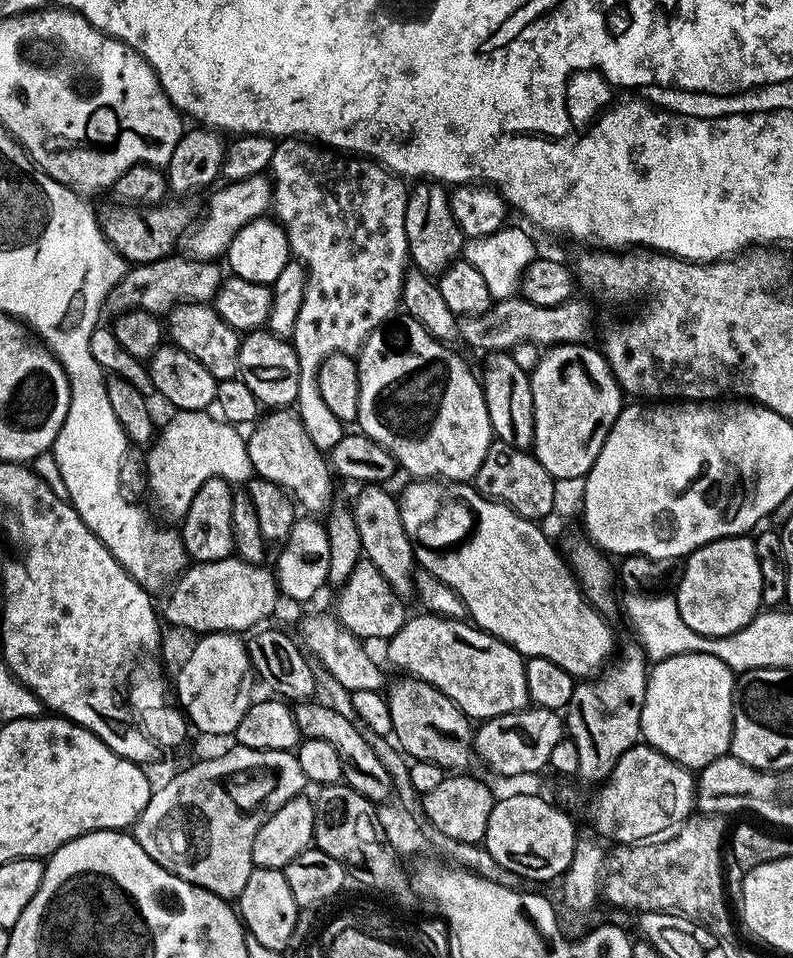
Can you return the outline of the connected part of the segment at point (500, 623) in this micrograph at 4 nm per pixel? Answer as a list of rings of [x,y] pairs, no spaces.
[[[413,479],[412,484],[404,488],[404,493],[399,493],[400,513],[402,514],[402,526],[406,526],[406,534],[412,539],[412,549],[416,555],[417,565],[423,571],[434,574],[434,578],[442,578],[446,586],[450,586],[462,598],[462,602],[468,608],[468,616],[471,623],[481,628],[484,632],[489,632],[491,636],[497,636],[500,640],[505,640],[514,650],[518,650],[520,655],[525,658],[541,656],[554,666],[562,666],[562,670],[569,672],[574,678],[592,678],[597,675],[613,659],[614,648],[612,652],[612,628],[607,624],[605,617],[594,608],[583,592],[580,591],[580,585],[576,583],[576,577],[565,557],[544,537],[544,532],[539,523],[535,520],[522,518],[514,510],[510,510],[505,504],[499,504],[496,500],[490,500],[488,497],[476,491],[475,487],[468,482],[449,482],[446,480],[418,480]]]

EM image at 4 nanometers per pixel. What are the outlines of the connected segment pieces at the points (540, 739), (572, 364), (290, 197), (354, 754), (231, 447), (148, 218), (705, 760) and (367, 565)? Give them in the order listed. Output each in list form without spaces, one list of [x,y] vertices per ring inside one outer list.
[[[526,707],[520,712],[511,712],[495,716],[483,721],[474,732],[474,752],[490,773],[497,776],[512,774],[537,775],[541,769],[544,770],[549,762],[550,753],[554,746],[565,737],[566,726],[560,712],[550,711],[548,708]]]
[[[581,342],[545,347],[540,353],[540,361],[530,372],[534,394],[534,442],[531,451],[558,482],[579,481],[588,475],[626,403],[626,394],[614,378],[603,351],[599,347],[587,348],[586,345]]]
[[[284,138],[277,143],[270,179],[271,211],[284,227],[289,253],[308,269],[302,310],[298,310],[298,322],[294,322],[294,334],[290,338],[300,367],[294,411],[304,423],[314,446],[331,450],[346,434],[346,424],[334,418],[334,413],[326,406],[318,390],[318,370],[327,356],[339,352],[359,353],[369,334],[397,315],[405,273],[410,268],[406,242],[406,202],[410,188],[404,185],[407,183],[401,177],[375,160],[337,152],[307,138]]]
[[[300,702],[295,705],[294,711],[301,737],[330,742],[330,746],[334,746],[334,750],[338,750],[338,758],[342,758],[343,783],[354,791],[363,793],[366,799],[380,802],[387,796],[391,797],[393,795],[391,778],[385,767],[377,759],[377,755],[374,754],[373,750],[370,750],[370,745],[366,742],[366,735],[362,731],[361,725],[347,718],[342,718],[342,715],[329,708],[327,703],[314,703]]]
[[[211,411],[175,413],[176,417],[168,425],[159,429],[148,452],[148,488],[152,491],[155,511],[165,516],[165,521],[183,520],[198,486],[210,478],[222,478],[233,486],[239,486],[245,480],[253,479],[254,473],[247,453],[245,437],[235,424],[223,418],[212,417]]]
[[[172,198],[167,202],[149,208],[143,213],[144,228],[148,233],[140,236],[140,216],[141,213],[132,206],[121,206],[115,202],[109,203],[108,212],[101,211],[98,219],[100,228],[104,232],[104,237],[116,247],[116,253],[124,257],[129,265],[149,264],[155,260],[163,260],[173,255],[172,248],[181,243],[182,237],[193,227],[194,215],[183,204],[180,198]]]
[[[683,652],[677,656],[665,656],[664,659],[655,661],[651,665],[648,674],[646,698],[642,702],[642,718],[640,719],[640,734],[643,743],[648,744],[651,748],[658,750],[662,754],[666,754],[666,758],[670,758],[675,764],[681,764],[686,769],[702,769],[710,762],[714,762],[718,757],[729,755],[732,746],[732,702],[735,698],[736,676],[732,669],[726,666],[726,662],[722,662],[710,654],[702,654],[701,652]]]
[[[362,558],[354,566],[350,578],[346,578],[344,584],[339,585],[336,596],[336,609],[334,615],[340,625],[350,630],[365,642],[380,640],[387,642],[410,618],[410,612],[404,609],[405,601],[382,578],[378,566],[374,566],[367,558]]]

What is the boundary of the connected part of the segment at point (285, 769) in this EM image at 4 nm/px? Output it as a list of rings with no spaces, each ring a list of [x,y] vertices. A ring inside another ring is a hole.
[[[236,744],[229,752],[200,760],[182,769],[177,776],[170,777],[161,788],[159,785],[153,791],[150,802],[146,802],[146,810],[142,810],[132,825],[130,834],[138,846],[142,846],[154,862],[158,862],[158,866],[195,884],[197,888],[205,888],[215,896],[232,902],[242,894],[242,886],[246,886],[246,878],[250,878],[252,873],[252,847],[258,830],[268,821],[270,814],[274,814],[290,798],[301,795],[304,787],[306,781],[295,751],[254,750]]]

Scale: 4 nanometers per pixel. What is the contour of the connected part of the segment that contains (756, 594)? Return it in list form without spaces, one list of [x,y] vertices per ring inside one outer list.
[[[751,535],[727,536],[718,538],[698,550],[694,550],[683,561],[684,572],[680,575],[680,583],[674,589],[678,602],[678,614],[682,614],[682,622],[703,636],[729,636],[742,626],[749,624],[762,608],[762,566],[758,566],[756,542]]]

